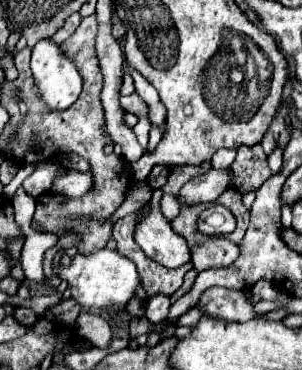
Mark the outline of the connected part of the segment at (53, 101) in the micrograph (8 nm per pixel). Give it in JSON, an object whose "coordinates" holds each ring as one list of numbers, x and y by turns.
{"coordinates":[[42,40,32,48,30,68,46,106,66,110,78,100,82,78,74,62,52,40]]}

